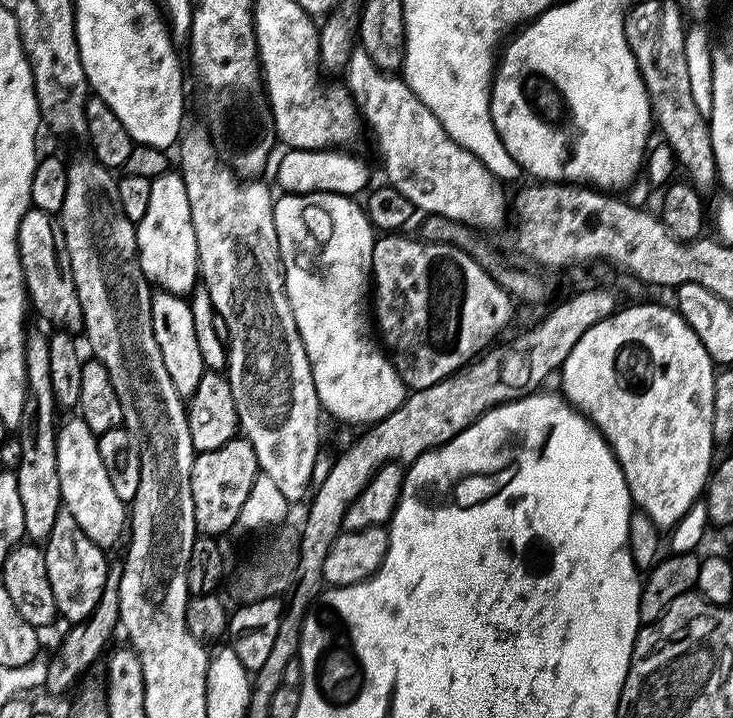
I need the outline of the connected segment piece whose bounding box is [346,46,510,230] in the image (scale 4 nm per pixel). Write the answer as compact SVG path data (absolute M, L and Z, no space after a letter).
M353 47L346 69L346 87L356 101L363 123L372 131L376 139L376 148L380 151L380 160L384 163L384 172L388 175L387 183L397 188L421 213L430 216L444 216L463 224L469 229L500 228L504 219L510 216L510 196L504 193L505 185L496 179L490 170L474 154L470 154L458 142L446 134L442 122L428 107L412 93L410 86L399 75L384 72L366 54L363 48Z

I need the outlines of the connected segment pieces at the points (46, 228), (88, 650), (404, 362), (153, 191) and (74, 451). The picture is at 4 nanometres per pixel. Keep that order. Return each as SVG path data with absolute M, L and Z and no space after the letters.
M29 208L22 218L16 235L20 265L24 271L24 290L27 303L40 316L45 316L57 329L79 333L84 327L82 306L78 302L78 290L70 266L70 254L66 250L66 238L59 219L53 213Z
M109 567L106 586L102 590L102 598L98 598L98 606L89 614L87 620L82 620L71 625L72 628L60 640L60 645L56 648L56 653L48 660L46 670L46 680L43 691L49 692L52 696L60 696L72 682L96 659L100 654L105 653L108 639L112 636L112 631L118 628L122 620L122 609L120 607L120 579L124 573L123 567Z
M408 234L376 236L372 251L374 324L405 389L415 390L456 375L487 349L493 343L491 340L511 322L514 300L479 259L471 256L471 251L455 244L436 244L433 240L404 235Z
M169 170L152 180L146 214L142 222L135 226L138 258L149 285L161 292L187 297L200 280L200 263L198 238L194 238L194 222L190 214L190 198L186 198L186 182L179 171Z
M79 418L68 420L56 429L56 457L58 458L58 486L63 507L74 514L74 522L82 526L82 534L98 547L108 550L126 532L126 504L114 494L106 465L98 450L98 436Z

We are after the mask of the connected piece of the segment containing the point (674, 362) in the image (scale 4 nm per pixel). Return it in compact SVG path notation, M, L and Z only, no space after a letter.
M632 304L623 308L590 326L578 338L578 346L570 350L558 379L564 387L564 399L587 416L612 447L624 471L633 505L645 512L657 529L671 530L688 513L692 503L701 499L708 474L714 467L712 423L717 369L710 354L706 354L706 346L698 342L698 334L690 330L675 307Z

